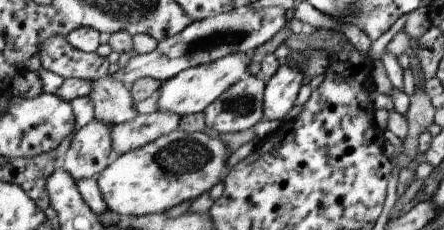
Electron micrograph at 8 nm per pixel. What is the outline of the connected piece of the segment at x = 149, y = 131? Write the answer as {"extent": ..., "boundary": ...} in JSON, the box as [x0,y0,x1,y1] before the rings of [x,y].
{"extent":[114,110,181,155],"boundary":[[[156,110],[151,114],[139,114],[136,119],[114,125],[114,151],[124,155],[132,149],[144,147],[150,141],[176,131],[181,124],[178,113]]]}

